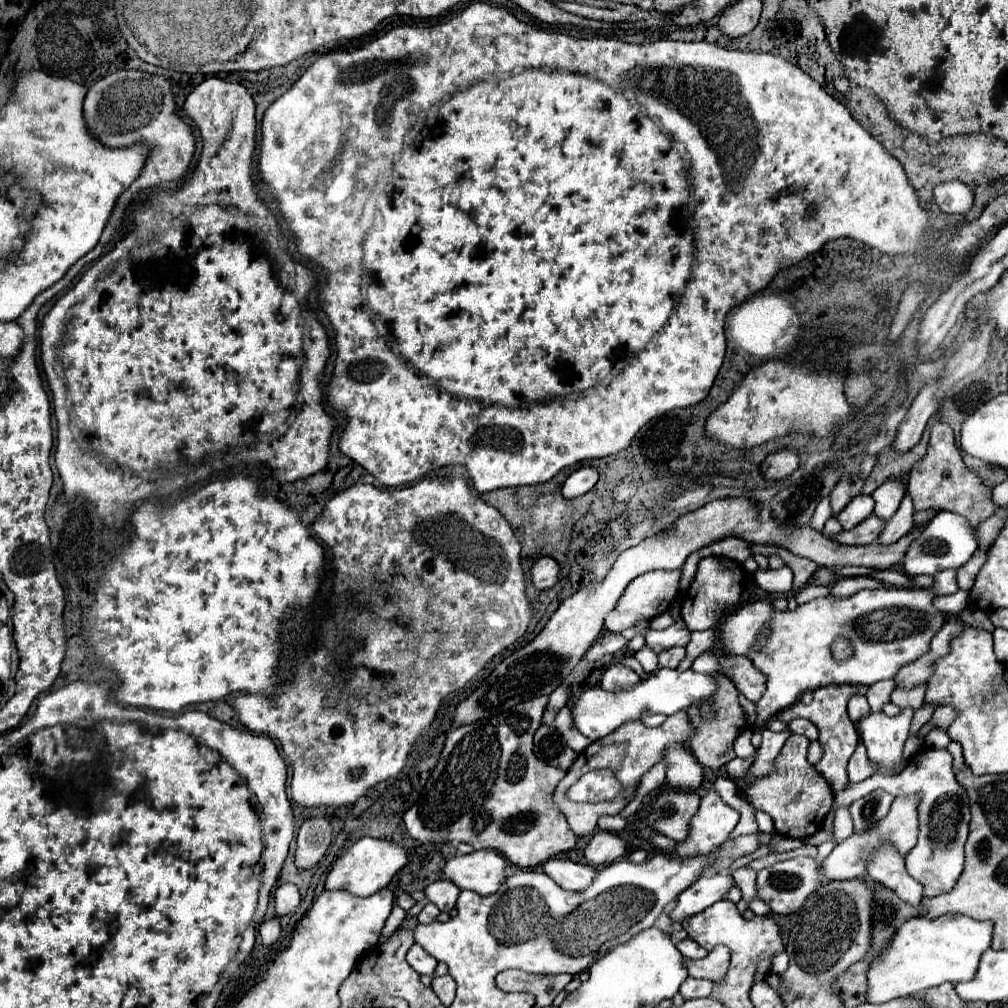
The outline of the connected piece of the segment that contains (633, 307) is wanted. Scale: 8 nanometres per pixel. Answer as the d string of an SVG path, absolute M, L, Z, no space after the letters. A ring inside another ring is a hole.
M475 2L471 6L467 6L467 10L463 10L463 14L451 18L445 24L437 24L431 28L413 28L413 26L401 26L401 28L393 28L391 32L387 32L385 36L369 42L363 48L356 50L337 50L329 51L321 55L321 58L281 96L277 98L265 112L263 122L261 122L261 130L263 130L263 140L261 140L261 154L259 154L259 170L263 180L271 186L273 196L279 202L279 208L283 212L283 216L287 218L289 230L293 234L293 238L297 240L297 248L301 252L301 256L305 256L307 260L315 262L319 268L329 270L327 274L327 286L321 290L319 294L319 304L325 310L325 314L331 320L331 326L335 328L337 334L337 366L335 366L335 374L331 378L329 384L329 404L343 412L347 418L345 430L341 434L339 440L339 450L341 454L345 454L345 450L351 454L349 458L355 460L357 464L361 464L363 468L367 468L369 474L373 474L383 486L387 488L397 488L397 486L405 486L415 482L415 478L427 476L433 470L445 468L445 466L465 466L469 470L469 476L475 484L475 490L479 494L483 492L491 492L495 488L507 488L507 486L525 486L525 484L541 484L541 482L549 482L559 470L581 462L581 460L589 460L589 458L603 458L609 454L617 454L623 448L627 448L631 444L631 440L635 438L635 434L639 432L639 428L643 424L647 424L649 420L667 414L673 408L687 408L693 406L697 402L701 402L711 386L713 380L723 364L723 356L725 356L725 316L731 308L743 304L749 296L761 292L763 288L767 288L767 284L773 280L773 276L781 270L787 268L795 262L799 262L801 258L805 258L811 252L817 252L825 242L835 240L835 238L843 238L849 236L853 240L859 240L863 244L869 244L877 250L881 250L883 254L889 256L897 256L897 254L917 254L925 242L925 234L927 228L931 224L931 212L925 210L919 204L919 196L915 192L915 188L911 188L907 174L901 166L901 162L897 162L889 152L885 152L885 148L849 114L849 110L837 102L833 96L829 96L811 76L807 76L801 68L793 66L791 62L787 62L781 56L773 56L773 54L757 54L757 52L741 52L741 50L725 50L719 48L715 44L709 42L675 42L675 40L657 40L653 44L627 44L615 37L598 36L594 38L577 38L568 34L557 34L557 32L547 32L541 28L535 28L531 24L519 22L511 12L503 10L503 8L495 8L489 6L485 2ZM409 42L411 42L411 50L415 54L415 46L419 46L419 42L425 44L425 52L423 56L411 56L409 54ZM627 82L635 82L635 90L631 90L631 86L627 86ZM429 108L436 108L437 120L433 120L435 124L425 126L422 130L427 112ZM689 196L693 201L695 214L695 238L693 238L693 228L691 228L691 216L687 210L689 204ZM661 332L661 336L655 340L655 334Z

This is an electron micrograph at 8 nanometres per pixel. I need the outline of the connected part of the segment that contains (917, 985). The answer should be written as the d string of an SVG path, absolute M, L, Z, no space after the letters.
M943 914L935 920L909 918L895 932L891 946L871 964L867 1002L887 1002L891 998L925 992L943 982L969 982L977 974L981 954L991 948L991 934L993 922L979 922L959 914Z

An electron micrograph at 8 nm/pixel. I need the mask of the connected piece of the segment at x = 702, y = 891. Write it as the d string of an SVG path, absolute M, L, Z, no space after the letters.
M723 872L699 878L687 892L683 892L677 898L675 906L669 910L667 916L669 916L671 924L675 924L675 922L681 924L685 918L699 914L703 908L711 906L715 900L721 900L731 886L735 886L733 878Z

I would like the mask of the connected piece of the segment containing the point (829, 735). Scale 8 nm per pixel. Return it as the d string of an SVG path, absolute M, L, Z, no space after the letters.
M829 684L829 686L823 686L823 688L813 692L813 702L809 706L801 704L801 702L795 702L793 706L789 706L783 712L777 714L777 718L783 720L783 722L791 722L795 718L807 718L819 728L819 742L821 742L825 754L823 754L821 762L815 764L815 768L823 774L823 778L827 778L827 782L829 782L829 786L833 788L835 794L841 792L847 786L845 768L847 768L847 762L849 762L851 754L855 752L857 742L859 742L859 732L857 732L855 724L847 716L847 700L855 692L865 694L867 686L851 686L851 684L837 684L835 686L835 684Z

